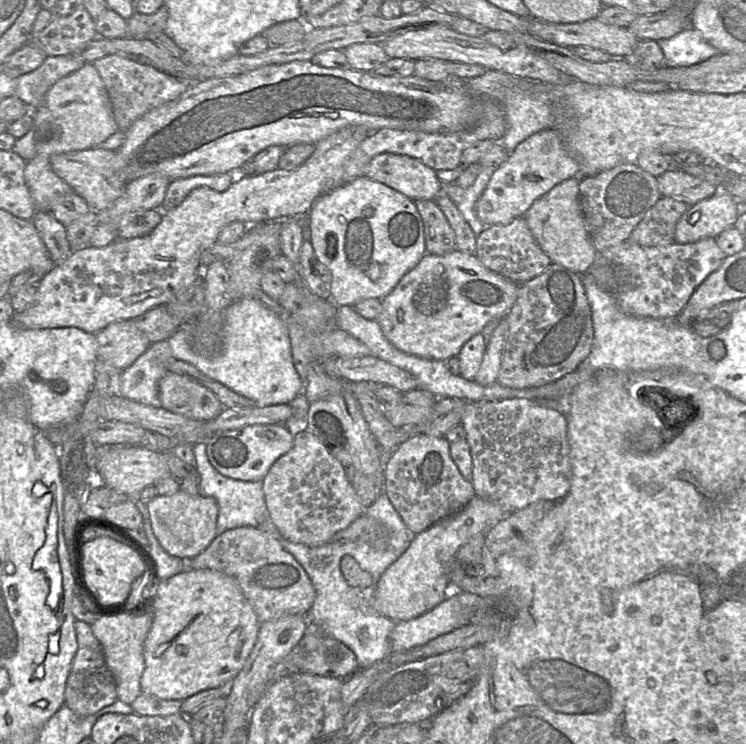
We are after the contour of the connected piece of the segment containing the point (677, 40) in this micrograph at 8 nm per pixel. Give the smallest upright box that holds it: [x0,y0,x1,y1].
[657,27,720,68]

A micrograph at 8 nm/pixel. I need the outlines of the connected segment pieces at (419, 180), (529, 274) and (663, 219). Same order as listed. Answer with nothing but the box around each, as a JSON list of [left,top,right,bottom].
[[367,153,442,201],[474,216,552,285],[630,197,689,247]]

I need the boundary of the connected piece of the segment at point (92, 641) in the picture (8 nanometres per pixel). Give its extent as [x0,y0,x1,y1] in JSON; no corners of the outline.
[64,620,117,716]

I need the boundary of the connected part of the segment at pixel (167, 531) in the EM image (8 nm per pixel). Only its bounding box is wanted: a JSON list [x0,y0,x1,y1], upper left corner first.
[147,490,218,560]

